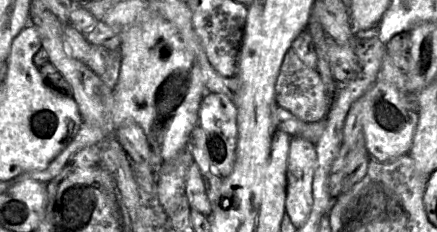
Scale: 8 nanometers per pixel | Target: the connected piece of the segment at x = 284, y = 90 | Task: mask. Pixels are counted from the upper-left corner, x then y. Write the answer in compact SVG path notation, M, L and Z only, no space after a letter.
M289 50L283 59L275 85L275 99L278 107L283 108L304 123L325 120L329 112L329 97L318 71L306 66L298 56Z

